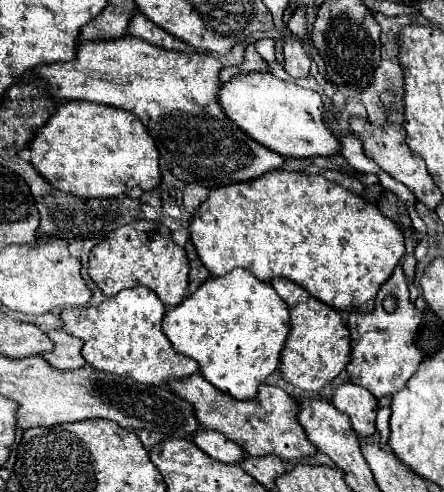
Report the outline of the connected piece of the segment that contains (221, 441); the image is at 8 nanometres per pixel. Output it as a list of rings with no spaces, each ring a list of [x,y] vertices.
[[[200,427],[198,431],[194,431],[192,441],[196,441],[196,445],[216,461],[238,463],[240,459],[244,459],[244,451],[240,451],[240,447],[236,447],[236,443],[232,443],[228,437],[216,433],[216,431]]]

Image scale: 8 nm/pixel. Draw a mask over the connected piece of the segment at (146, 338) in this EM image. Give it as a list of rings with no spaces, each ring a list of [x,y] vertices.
[[[134,287],[108,297],[98,307],[66,307],[60,317],[64,331],[82,339],[82,357],[98,371],[126,375],[146,385],[160,385],[168,377],[190,377],[198,371],[194,359],[180,355],[172,349],[170,341],[162,333],[162,317],[166,313],[164,303],[148,287]]]

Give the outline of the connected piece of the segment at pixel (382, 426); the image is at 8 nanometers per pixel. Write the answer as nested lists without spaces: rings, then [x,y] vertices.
[[[382,407],[376,417],[376,429],[380,435],[380,445],[388,447],[388,435],[390,435],[390,407]]]

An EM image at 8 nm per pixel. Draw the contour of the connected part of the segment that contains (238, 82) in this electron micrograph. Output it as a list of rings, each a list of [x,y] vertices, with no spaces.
[[[240,73],[220,85],[218,101],[232,119],[250,139],[268,147],[270,151],[284,157],[332,157],[340,153],[340,145],[334,135],[322,123],[322,101],[316,91],[302,89],[294,83],[282,81],[270,73]]]

